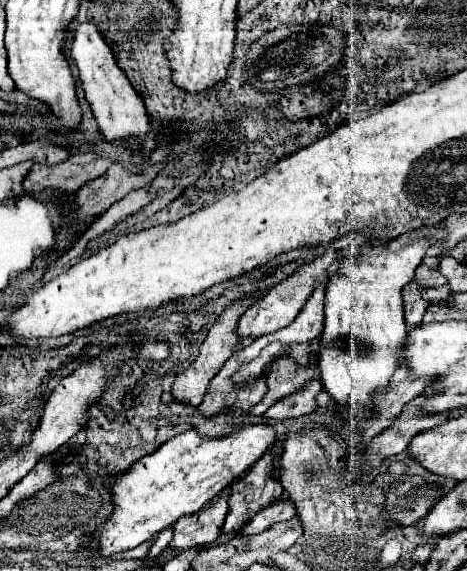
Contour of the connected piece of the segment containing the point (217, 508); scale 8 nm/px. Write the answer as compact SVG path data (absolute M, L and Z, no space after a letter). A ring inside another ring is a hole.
M221 496L209 508L203 508L197 514L179 518L179 522L173 528L173 540L169 542L167 548L173 554L181 554L195 546L203 548L207 544L213 544L215 538L219 538L221 534L221 526L227 510L229 510L227 496Z

